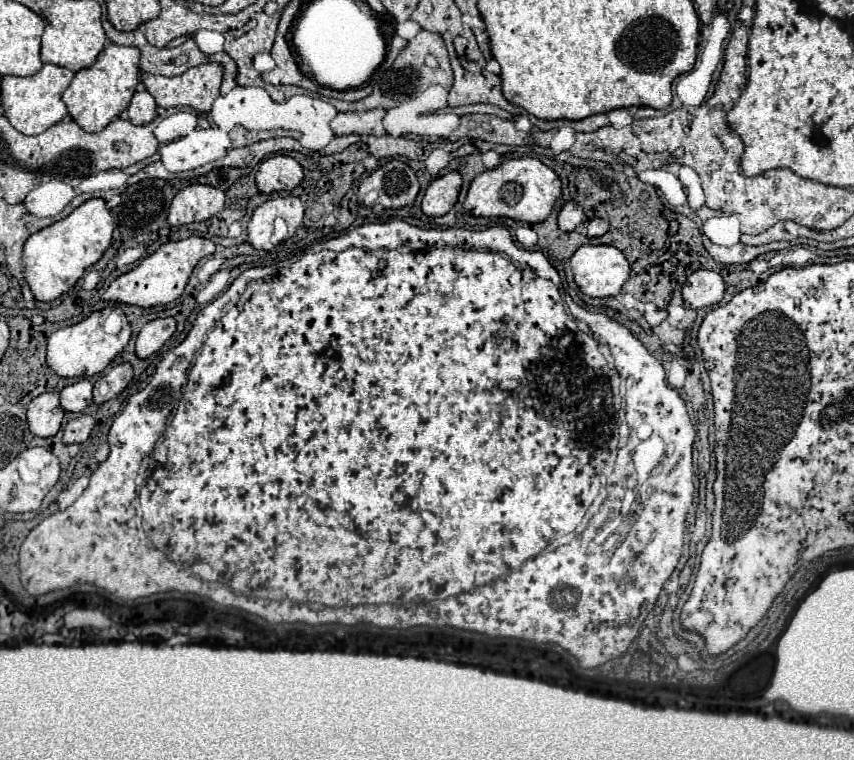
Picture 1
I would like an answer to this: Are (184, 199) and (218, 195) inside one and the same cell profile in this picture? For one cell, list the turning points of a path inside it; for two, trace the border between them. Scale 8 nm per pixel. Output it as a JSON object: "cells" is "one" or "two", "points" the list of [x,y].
{"cells":"one","points":[[200,191],[210,197]]}

